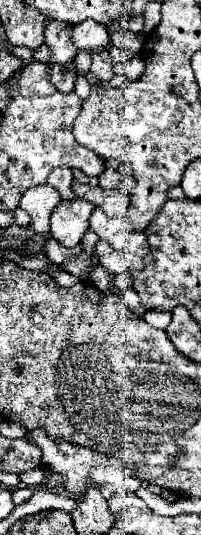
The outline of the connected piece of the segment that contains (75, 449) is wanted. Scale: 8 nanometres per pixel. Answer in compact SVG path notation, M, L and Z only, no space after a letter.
M40 427L30 431L28 439L42 449L44 465L50 467L52 473L60 475L64 479L64 489L74 495L80 495L84 487L90 487L90 481L88 481L90 469L96 465L104 465L106 461L102 453L82 445L68 443L64 439L50 437Z

